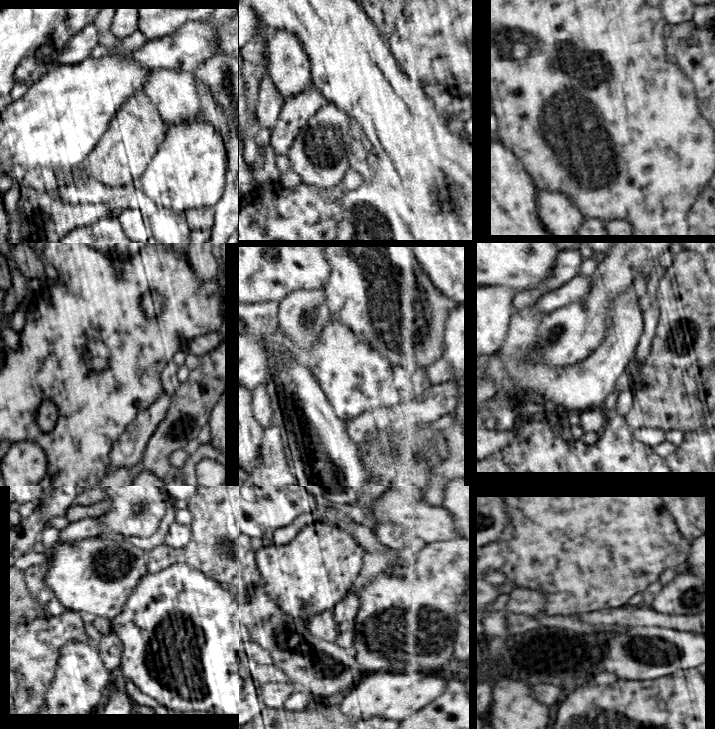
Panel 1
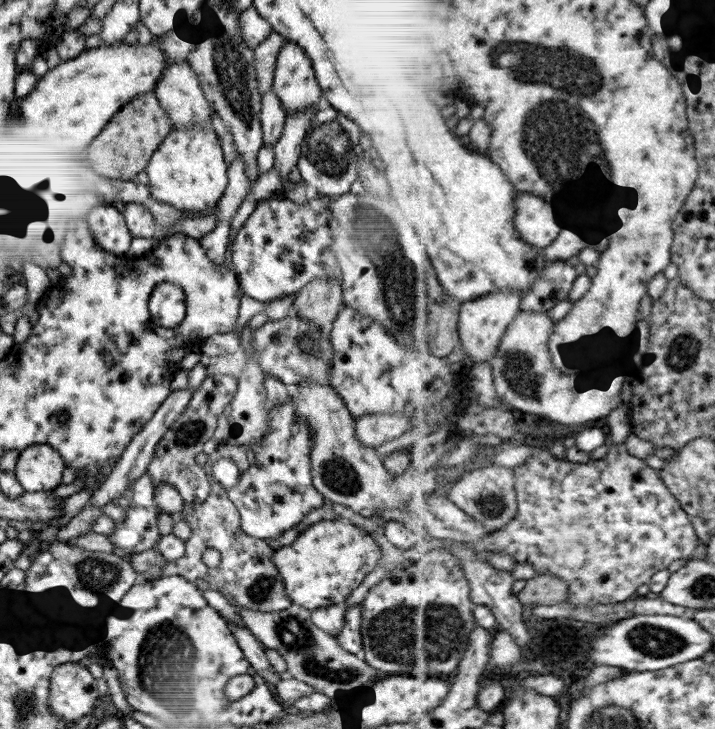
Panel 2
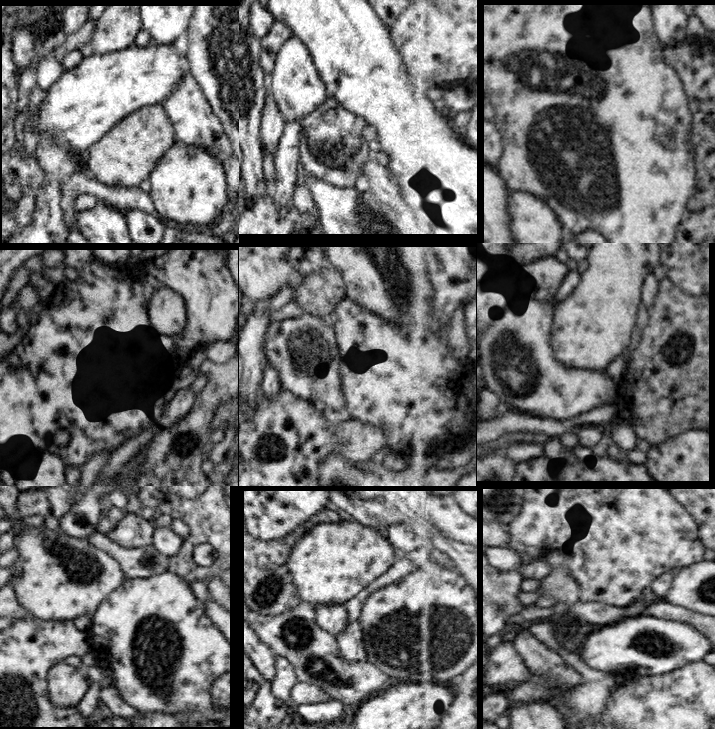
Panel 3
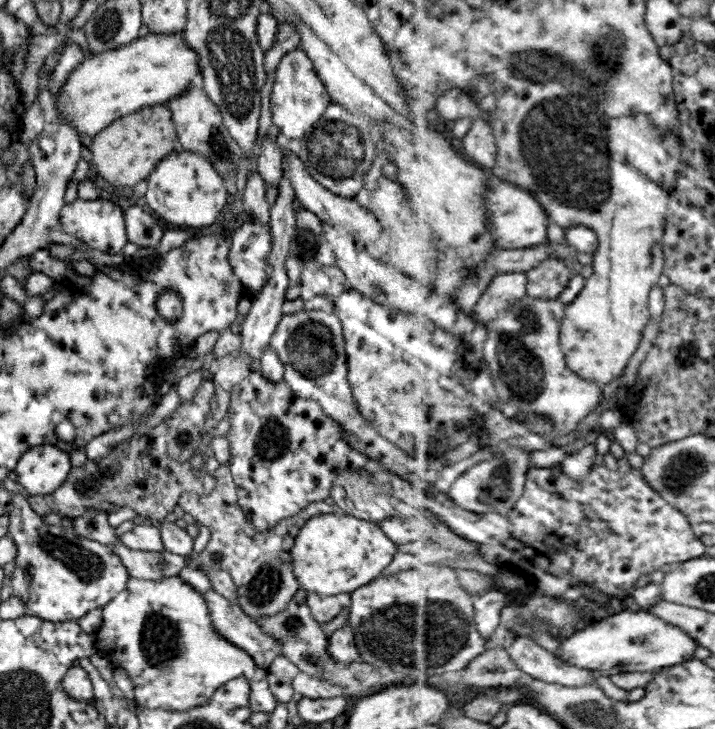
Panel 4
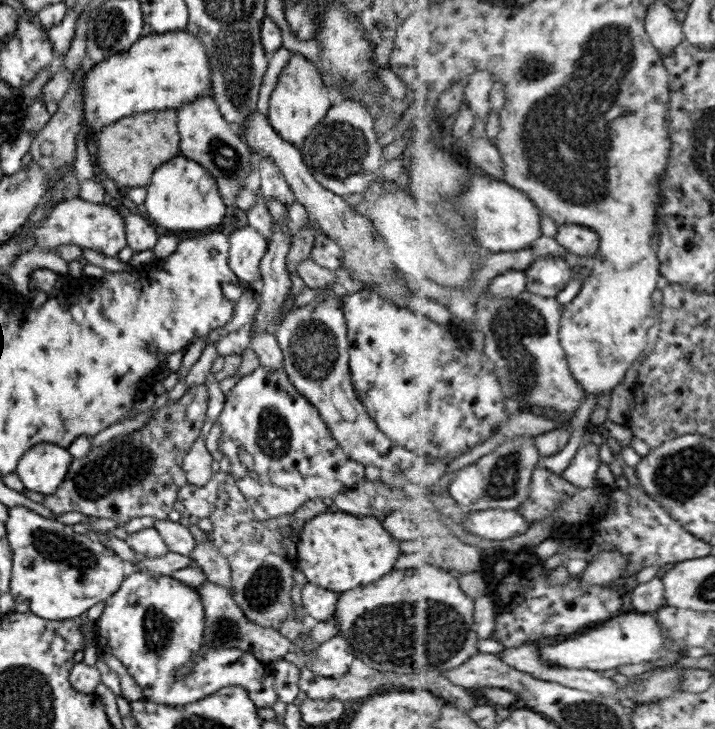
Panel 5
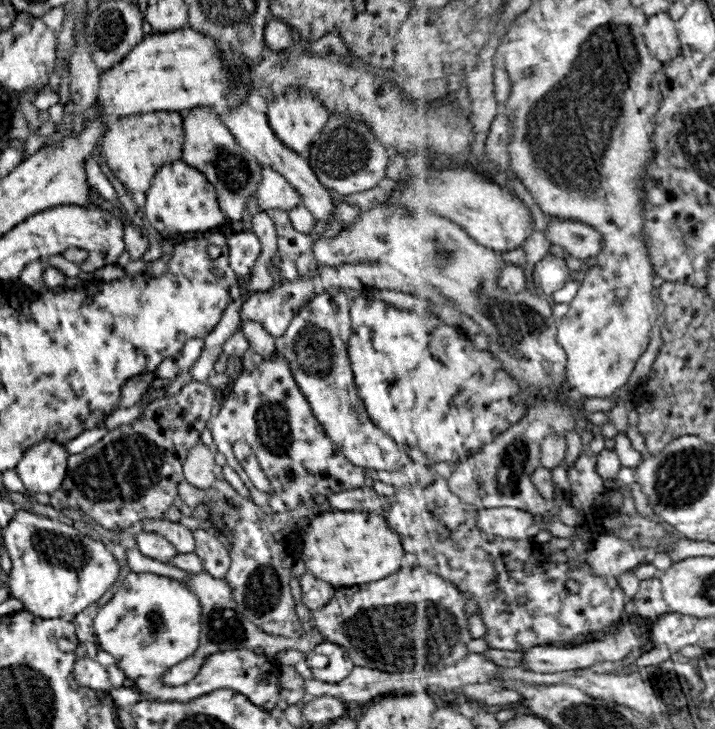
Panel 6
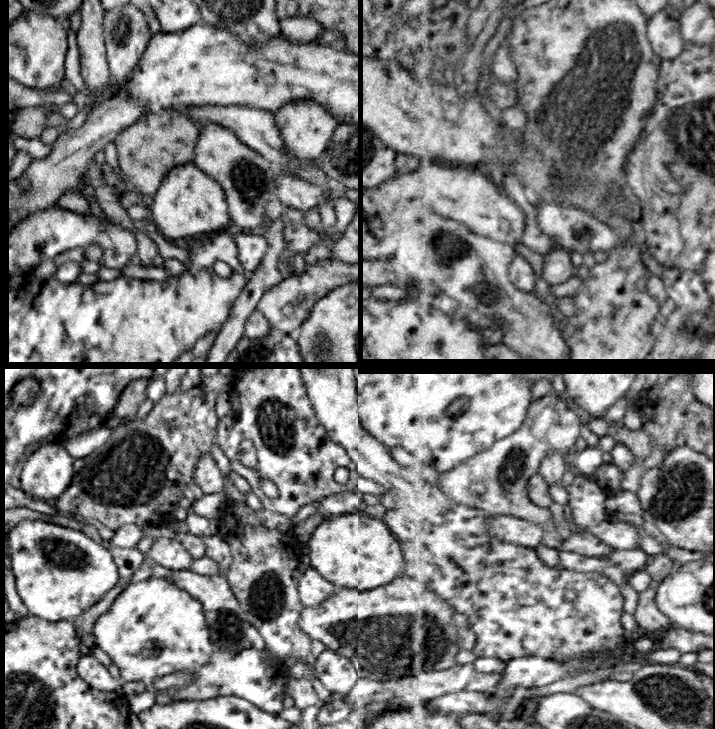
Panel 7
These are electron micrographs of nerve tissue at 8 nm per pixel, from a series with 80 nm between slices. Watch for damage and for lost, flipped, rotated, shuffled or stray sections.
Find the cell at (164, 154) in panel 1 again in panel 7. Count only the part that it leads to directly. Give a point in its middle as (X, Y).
(189, 203)

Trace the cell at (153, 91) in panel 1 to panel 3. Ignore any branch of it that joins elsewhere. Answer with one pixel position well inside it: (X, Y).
(193, 123)

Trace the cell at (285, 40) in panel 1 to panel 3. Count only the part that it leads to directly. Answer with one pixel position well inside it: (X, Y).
(296, 86)

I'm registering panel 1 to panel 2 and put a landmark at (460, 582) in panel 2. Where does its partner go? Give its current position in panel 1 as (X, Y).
(451, 582)

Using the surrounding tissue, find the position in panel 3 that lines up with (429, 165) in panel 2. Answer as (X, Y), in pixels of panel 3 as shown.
(429, 156)

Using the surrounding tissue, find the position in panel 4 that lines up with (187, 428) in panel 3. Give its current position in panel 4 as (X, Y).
(188, 421)

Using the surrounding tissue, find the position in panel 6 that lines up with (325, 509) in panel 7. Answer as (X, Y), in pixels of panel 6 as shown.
(321, 505)

